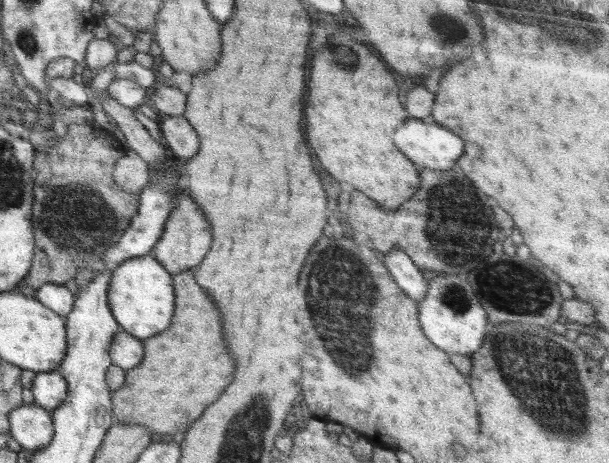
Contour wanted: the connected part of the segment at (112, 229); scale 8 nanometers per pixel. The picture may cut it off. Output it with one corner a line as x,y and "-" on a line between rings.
69,125
66,135
56,136
55,145
49,145
48,139
54,137
51,127
32,131
28,135
38,149
38,185
34,183
34,205
32,205
32,229
36,237
36,249
28,275
25,277
26,285
34,287
32,292
46,283
65,284
70,279
75,279
79,271
102,271
105,263
102,261
104,253
110,249
128,230
131,219
138,213
139,196
122,191
113,180
113,171
116,163
127,151
120,144
120,138
104,130
95,128
94,125

